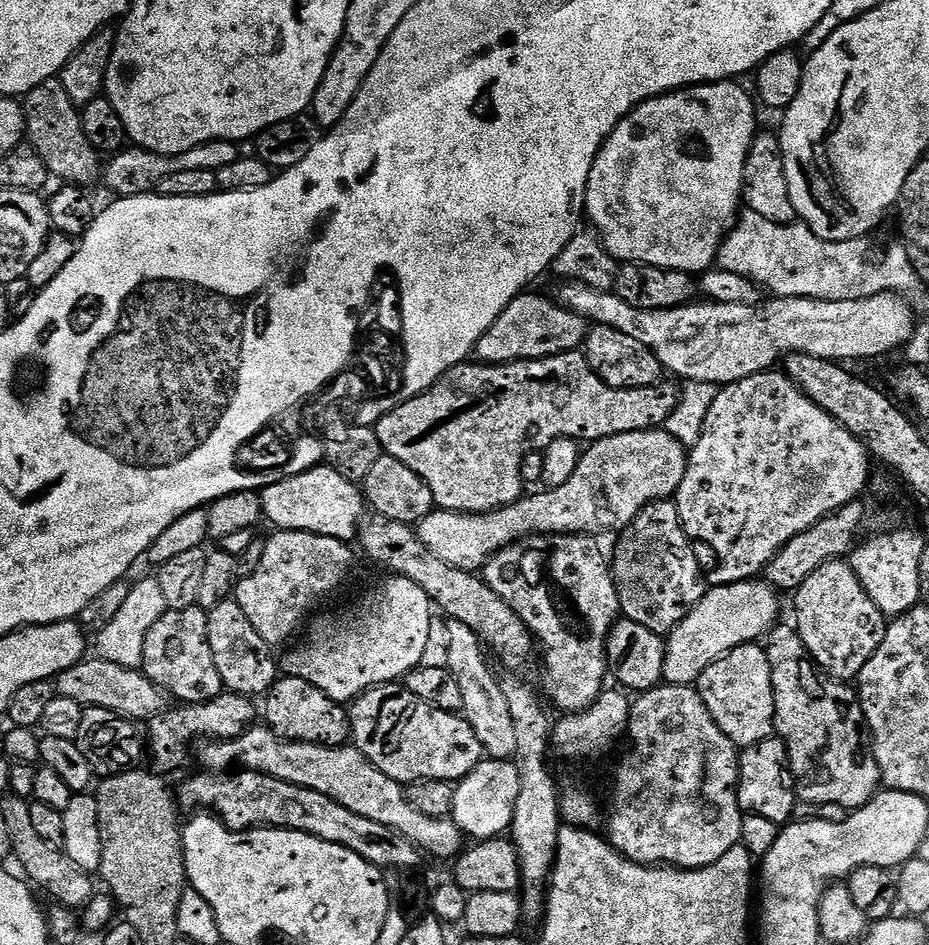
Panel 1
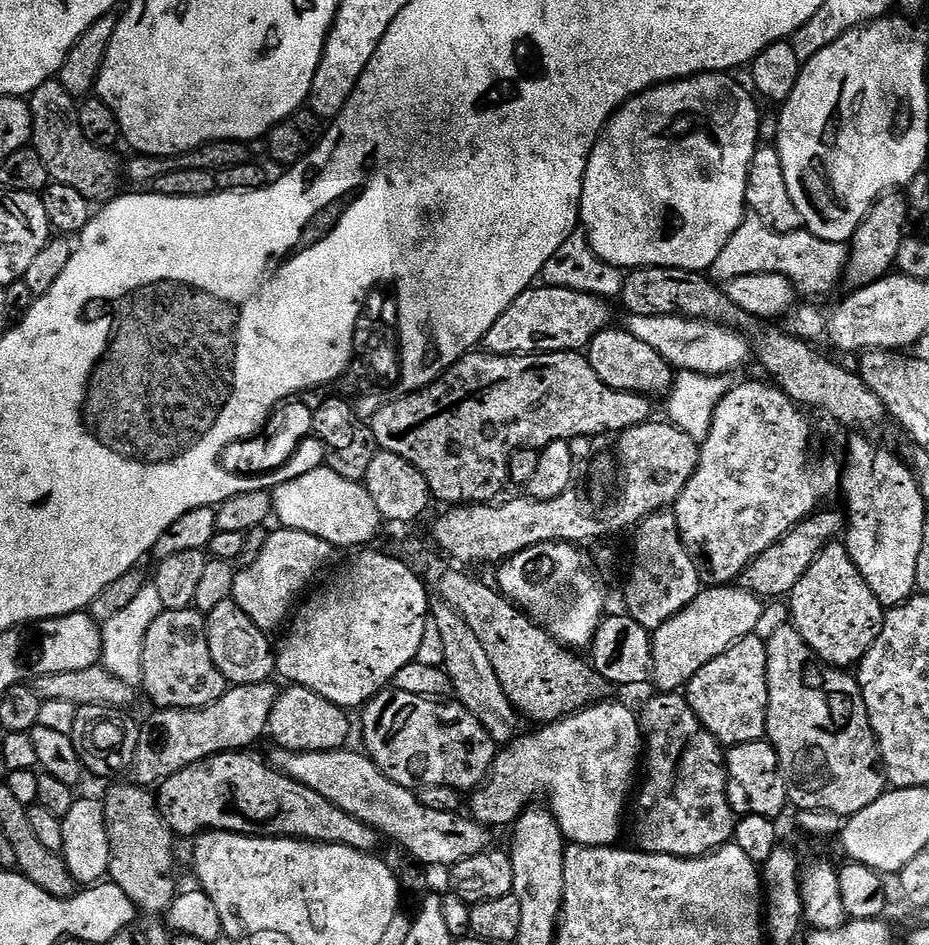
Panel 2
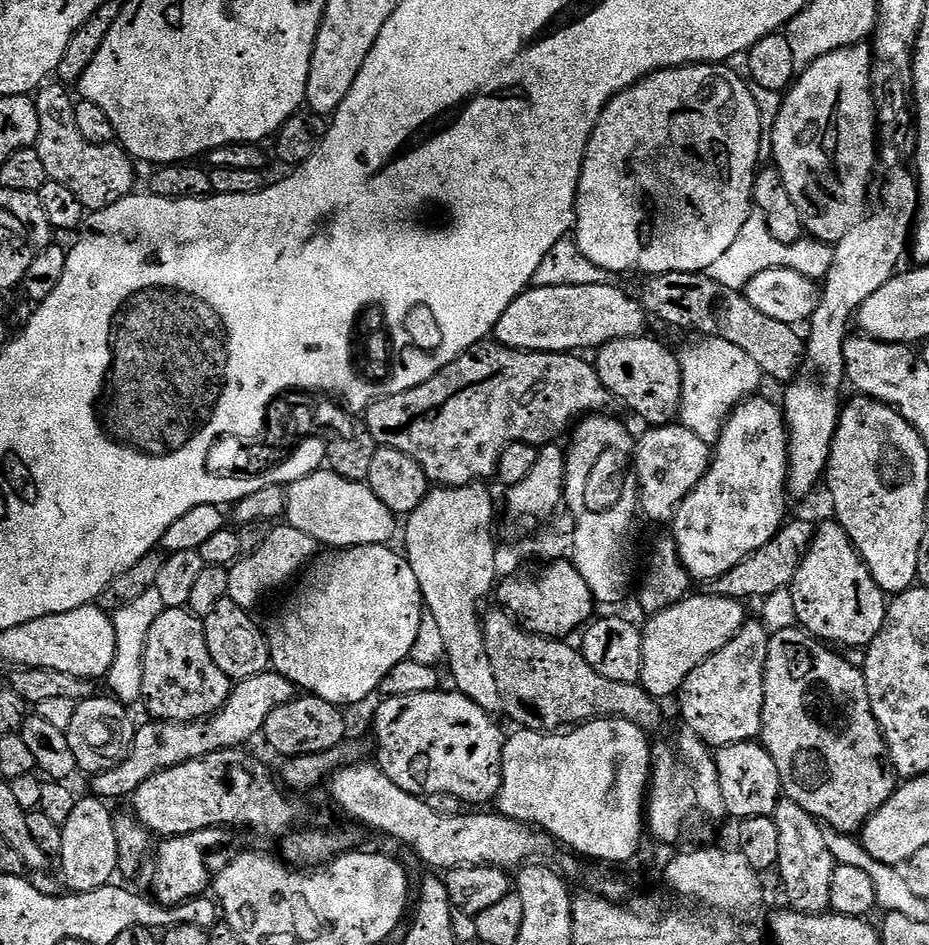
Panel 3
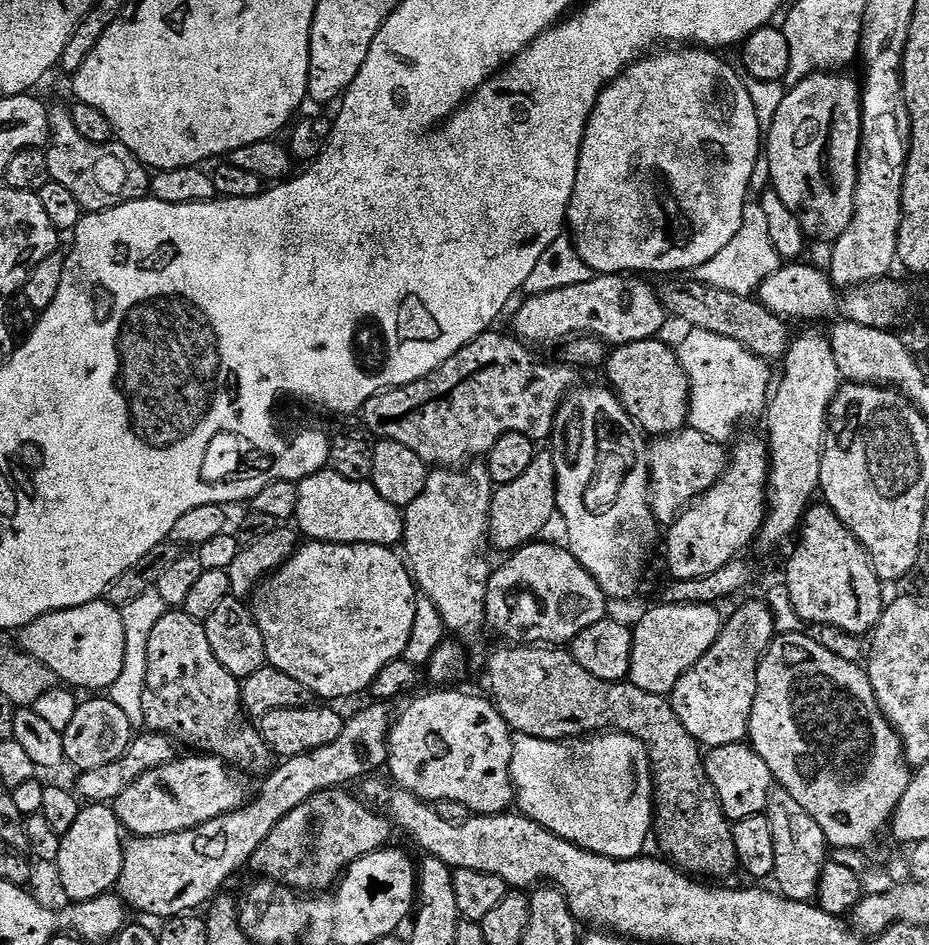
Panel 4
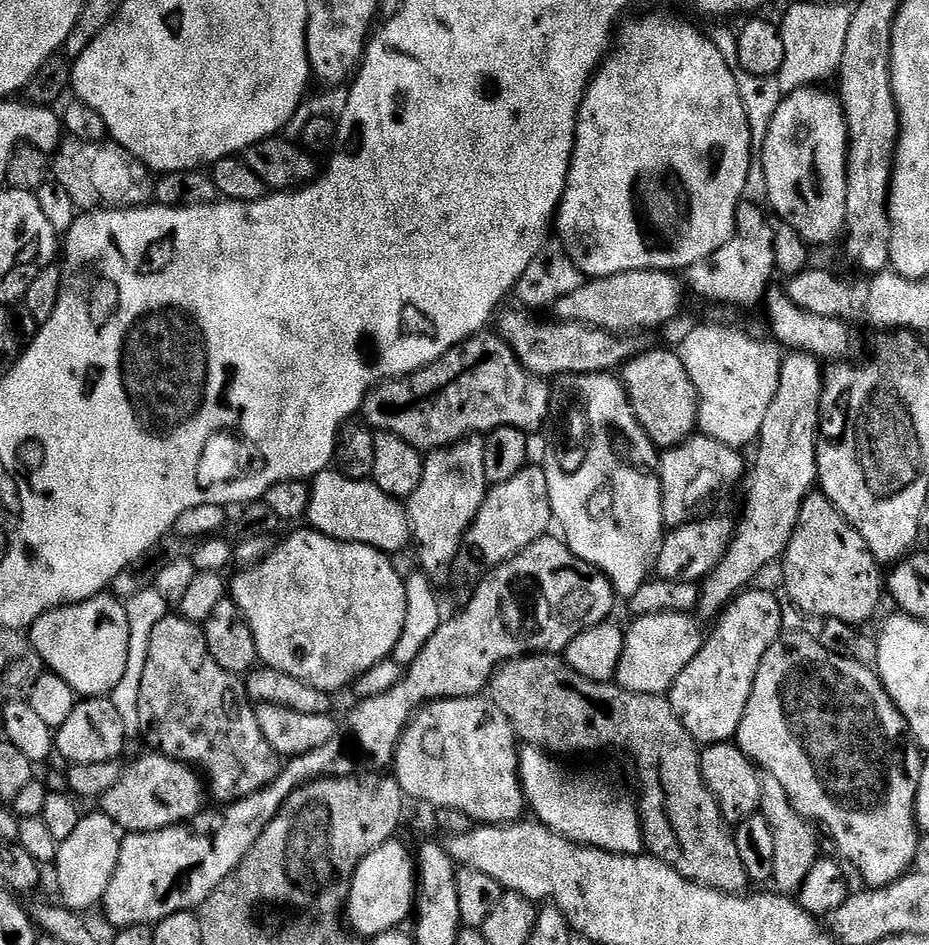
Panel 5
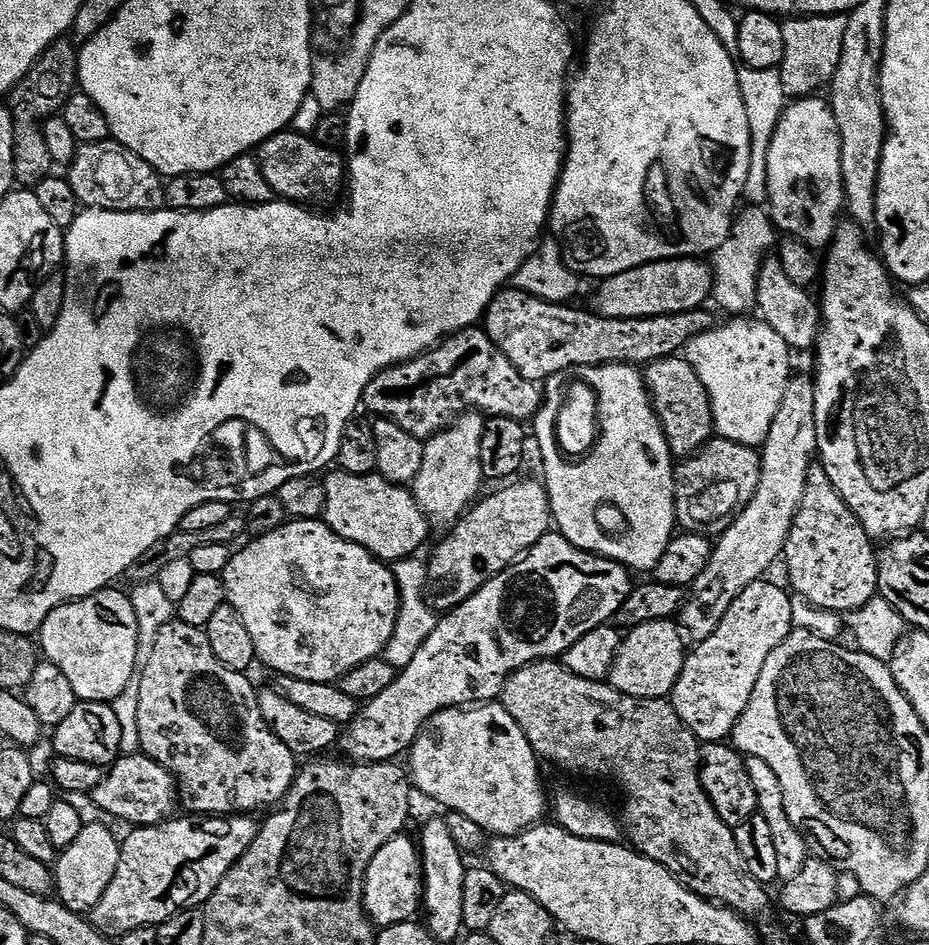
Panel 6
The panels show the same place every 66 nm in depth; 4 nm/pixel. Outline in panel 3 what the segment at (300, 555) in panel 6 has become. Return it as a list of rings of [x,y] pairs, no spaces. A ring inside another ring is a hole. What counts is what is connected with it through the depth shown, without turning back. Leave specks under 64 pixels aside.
[[[363,544],[357,548],[328,550],[325,551],[326,554],[321,560],[319,558],[313,559],[310,567],[299,577],[298,583],[295,585],[295,587],[297,586],[296,596],[290,597],[285,602],[280,617],[273,622],[272,629],[270,627],[267,629],[266,635],[271,667],[278,674],[290,678],[290,682],[294,682],[297,689],[337,706],[360,704],[371,692],[375,693],[380,687],[382,678],[386,678],[386,674],[390,674],[390,670],[394,670],[394,666],[398,666],[398,662],[411,657],[414,642],[418,639],[418,626],[422,626],[422,618],[426,614],[422,590],[418,586],[418,578],[414,578],[414,570],[410,570],[408,557],[401,554],[397,549],[396,552],[388,544]]]

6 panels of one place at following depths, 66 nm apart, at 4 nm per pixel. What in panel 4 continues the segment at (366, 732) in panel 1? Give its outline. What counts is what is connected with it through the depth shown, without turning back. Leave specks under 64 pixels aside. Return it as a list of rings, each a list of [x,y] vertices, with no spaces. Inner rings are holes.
[[[432,690],[429,696],[417,695],[412,705],[405,710],[401,716],[395,717],[392,729],[388,731],[388,763],[387,771],[392,771],[391,779],[399,787],[412,792],[416,797],[425,802],[435,802],[437,800],[449,800],[450,802],[462,802],[462,806],[469,808],[477,816],[498,816],[507,813],[513,807],[516,798],[516,788],[512,784],[512,742],[514,733],[508,727],[508,723],[502,718],[491,699],[480,696],[471,696],[468,692],[448,692],[452,690]]]

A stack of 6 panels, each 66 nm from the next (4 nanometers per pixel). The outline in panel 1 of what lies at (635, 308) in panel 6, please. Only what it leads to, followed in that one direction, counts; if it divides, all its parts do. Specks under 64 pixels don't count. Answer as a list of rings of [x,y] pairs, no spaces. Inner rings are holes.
[[[528,290],[514,297],[510,306],[498,314],[498,318],[482,334],[474,349],[474,356],[482,364],[509,364],[511,360],[541,360],[547,356],[557,356],[563,352],[577,351],[588,334],[589,321],[583,316],[564,308],[555,299],[535,296]]]

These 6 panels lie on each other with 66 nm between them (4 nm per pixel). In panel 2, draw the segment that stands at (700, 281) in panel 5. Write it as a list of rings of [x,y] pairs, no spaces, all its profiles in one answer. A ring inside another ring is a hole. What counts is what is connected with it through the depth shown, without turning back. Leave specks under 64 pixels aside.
[[[745,215],[744,221],[734,230],[730,242],[722,246],[722,254],[712,263],[710,272],[717,281],[727,282],[742,274],[782,274],[801,293],[824,296],[845,275],[849,249],[844,244],[826,242],[807,230],[792,233],[775,233],[761,218]]]

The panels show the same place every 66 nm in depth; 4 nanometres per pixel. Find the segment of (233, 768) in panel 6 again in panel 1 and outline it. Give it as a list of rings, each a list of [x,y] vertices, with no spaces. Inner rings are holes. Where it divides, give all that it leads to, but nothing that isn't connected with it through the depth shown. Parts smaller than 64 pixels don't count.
[[[183,608],[182,610],[169,610],[164,613],[154,626],[150,626],[150,634],[146,634],[146,646],[144,647],[145,676],[161,688],[173,701],[181,705],[204,704],[207,700],[213,700],[225,691],[222,678],[218,674],[218,666],[214,666],[214,654],[210,654],[210,642],[208,641],[208,613],[203,608]]]

